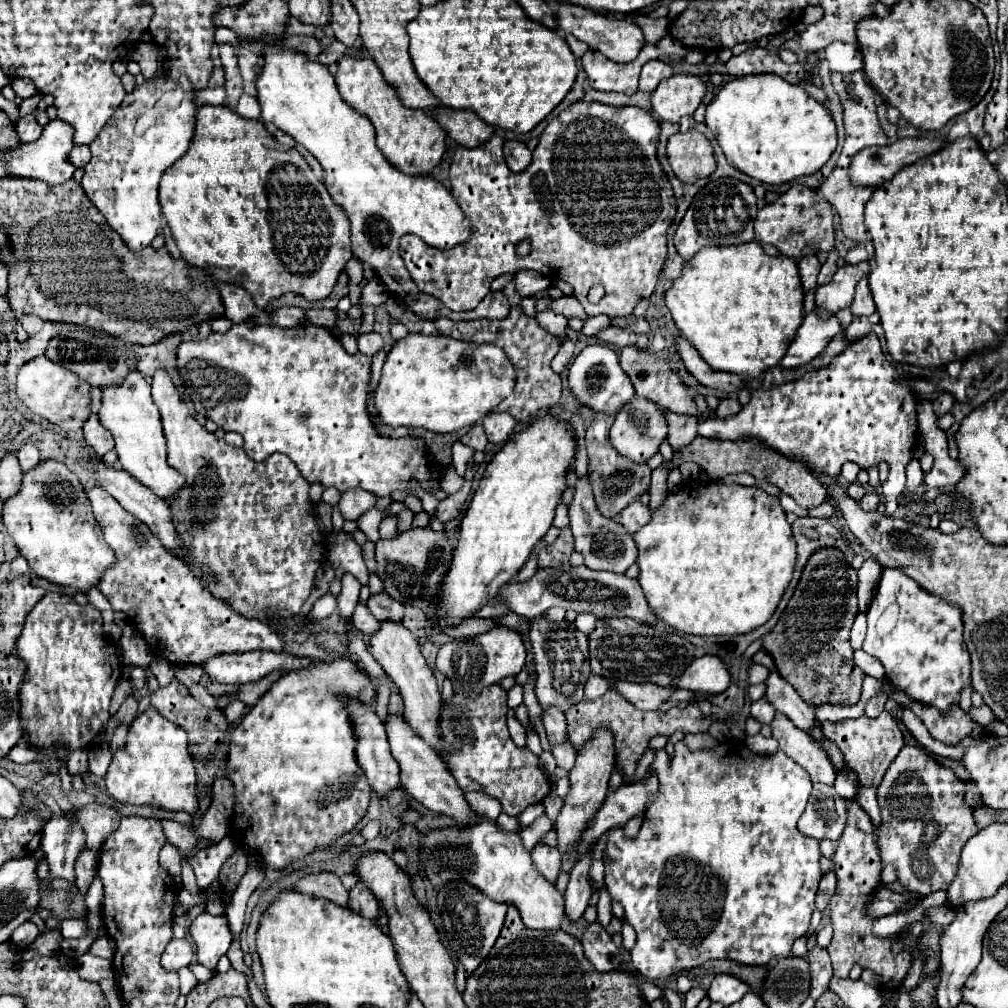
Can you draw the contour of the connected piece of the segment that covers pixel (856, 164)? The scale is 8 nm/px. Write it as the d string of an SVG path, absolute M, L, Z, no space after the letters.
M903 138L889 146L873 146L861 150L849 168L849 176L855 184L879 186L893 178L901 168L915 164L917 160L931 156L941 150L947 140L929 140L929 138Z

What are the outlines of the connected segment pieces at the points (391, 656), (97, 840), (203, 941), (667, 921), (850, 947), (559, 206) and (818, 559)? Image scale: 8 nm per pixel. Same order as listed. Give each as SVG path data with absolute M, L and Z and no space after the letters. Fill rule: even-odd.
M381 622L381 630L371 638L371 648L369 652L373 654L373 658L381 664L381 668L387 672L387 676L395 682L395 686L399 688L403 700L405 700L405 718L407 722L413 726L413 730L437 752L441 752L445 746L443 738L439 736L439 712L441 712L441 694L435 682L435 676L431 672L431 668L427 666L417 638L403 626L403 624L395 624L395 622Z
M97 802L87 804L85 808L77 808L75 818L85 830L85 846L89 850L101 848L103 840L115 830L115 820L117 822L121 820L119 812L113 806L97 804Z
M203 912L191 922L189 934L195 944L197 962L207 966L209 970L215 970L219 958L229 950L233 940L227 928L227 918Z
M683 740L675 742L675 758L671 764L669 764L669 756L667 756L665 748L655 750L653 770L659 780L659 792L647 804L645 820L643 820L637 836L627 838L623 834L623 826L617 826L617 828L609 830L607 844L605 844L607 890L613 900L619 900L623 904L625 920L637 932L637 944L631 950L631 964L635 966L635 970L647 980L659 980L659 978L675 976L679 972L691 972L691 970L703 966L707 960L717 960L717 958L731 958L731 960L737 960L739 964L749 964L749 966L765 966L765 964L779 960L779 956L789 956L793 942L797 938L801 938L809 928L811 914L815 910L815 892L817 892L817 886L821 880L819 842L799 834L799 830L797 830L797 820L809 800L811 786L813 786L813 782L809 780L809 774L799 764L789 760L789 756L785 756L781 750L777 750L775 754L755 754L749 748L735 750L727 742L721 742L709 750L689 750ZM675 880L679 880L677 890L673 888Z
M853 800L847 810L847 826L837 840L837 852L833 856L835 860L835 876L837 876L837 892L833 894L829 902L829 916L833 924L833 940L829 944L829 956L833 962L833 974L837 978L849 978L849 970L853 964L859 964L861 968L873 970L881 984L879 990L889 994L899 990L903 978L907 976L913 956L901 948L899 954L891 952L891 944L899 940L901 934L893 934L887 938L879 938L873 934L873 918L865 912L865 900L869 900L869 892L873 888L879 888L881 882L881 854L877 852L877 836L875 828L865 814L865 810Z
M575 102L571 104L567 110L563 110L541 134L539 138L539 146L535 148L533 152L533 162L519 174L511 172L507 168L507 164L503 162L503 138L501 136L493 136L487 144L483 146L477 146L477 148L457 148L455 150L455 156L453 156L453 164L451 164L451 172L449 172L449 178L451 178L451 194L453 198L459 202L461 210L465 212L467 220L471 222L471 236L467 240L467 244L459 244L455 246L453 250L449 252L443 252L437 260L437 266L433 266L431 270L433 272L411 272L411 278L413 282L417 284L417 288L421 288L421 292L425 294L431 294L435 298L439 298L447 308L455 310L455 312L465 312L465 310L473 310L491 290L491 282L505 274L505 272L519 272L519 270L535 270L547 278L557 278L557 280L565 280L569 282L573 288L575 288L575 298L581 302L581 306L585 308L585 312L589 316L599 316L599 314L605 314L609 318L623 318L623 316L629 316L633 314L633 308L637 306L639 300L643 298L649 298L655 290L655 284L657 284L657 278L659 278L659 272L663 270L663 264L665 264L665 258L667 258L667 230L675 218L675 212L677 212L677 204L675 204L675 196L673 196L673 190L671 190L671 184L657 160L657 142L659 142L659 134L661 134L661 128L659 128L659 122L653 120L653 116L641 108L635 108L635 106L627 106L627 108L615 108L615 106L607 106L607 104L599 104L599 102ZM523 240L529 240L531 244L531 252L525 256L525 258L517 258L517 246L523 242ZM595 284L601 284L605 288L605 296L601 298L599 304L591 304L587 300L587 294L589 294L589 288L595 286Z
M835 548L811 556L797 590L777 626L763 636L763 648L771 654L777 672L809 706L851 706L861 698L863 670L853 660L849 630L857 616L857 572Z

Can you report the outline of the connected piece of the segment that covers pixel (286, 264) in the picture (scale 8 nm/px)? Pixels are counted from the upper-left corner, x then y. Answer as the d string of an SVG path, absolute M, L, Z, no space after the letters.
M201 106L199 112L197 112L195 138L193 138L193 144L191 144L189 152L183 158L179 158L171 168L167 168L167 172L161 178L159 202L161 202L161 208L163 208L163 216L167 218L167 224L169 224L171 232L173 232L173 238L175 238L179 250L181 250L181 256L191 266L205 270L217 282L229 282L229 284L245 288L253 296L253 300L255 300L255 304L259 308L265 308L271 300L287 294L287 292L299 294L309 302L325 300L331 294L331 290L333 290L333 286L337 282L337 276L343 272L345 264L353 258L351 240L349 240L349 236L351 236L349 234L349 226L351 226L349 218L345 216L345 212L337 204L333 204L333 198L327 192L323 182L319 182L319 180L311 182L309 180L311 170L301 170L301 168L293 166L293 164L281 164L283 154L279 154L277 150L271 150L271 148L265 146L267 136L269 134L267 134L263 122L243 118L235 110L231 110L229 106Z

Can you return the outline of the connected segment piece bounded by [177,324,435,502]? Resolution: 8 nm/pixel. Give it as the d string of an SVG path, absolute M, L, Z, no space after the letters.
M235 324L229 332L225 334L217 334L217 332L211 332L209 338L205 340L185 340L179 344L179 354L177 354L177 366L179 366L179 374L181 378L185 380L185 386L187 386L187 394L189 398L193 400L193 406L199 414L207 416L209 420L213 420L219 428L223 428L225 432L239 432L245 440L245 452L251 460L255 462L261 462L265 460L267 456L275 454L275 452L281 452L281 454L287 454L297 470L301 472L301 476L309 482L309 484L323 484L325 488L329 486L335 486L341 494L345 490L349 490L351 486L357 486L357 488L363 488L367 492L371 492L373 496L381 498L381 496L389 496L393 502L403 502L407 496L411 494L411 488L409 484L415 480L418 482L425 492L432 493L433 486L431 484L431 466L432 464L428 447L425 446L423 440L413 440L413 438L385 438L381 436L369 414L367 414L367 406L365 406L365 400L367 400L367 390L369 390L369 382L371 382L371 356L365 356L361 352L357 354L347 354L343 344L333 338L329 334L329 330L325 328L319 328L319 326L313 326L313 324L303 324L303 326L295 326L295 328L281 328L281 326L271 326L271 324L265 324L265 326L255 326L255 328L249 328L245 324Z

